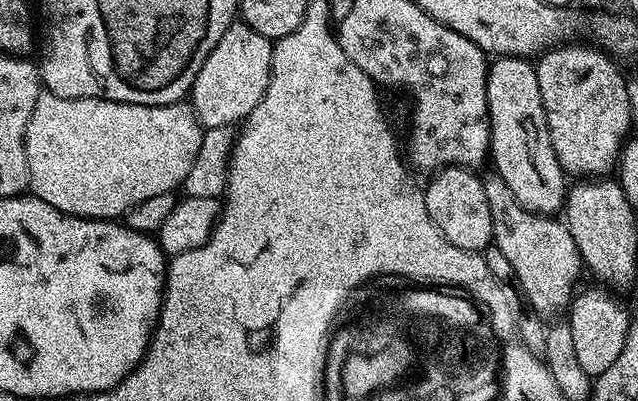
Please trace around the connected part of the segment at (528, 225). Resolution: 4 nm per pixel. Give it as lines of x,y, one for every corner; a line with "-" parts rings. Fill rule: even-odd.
498,175
490,176
483,177
483,186
485,187
485,199
489,199
489,215
493,215
493,235
491,236
493,245
500,248
502,254
512,264
514,280
516,282
519,280
519,289
527,296
528,303
526,304
538,312
542,318
554,318
556,316
554,313
558,309
566,310
570,306
573,290
580,284
578,283
579,272
582,274
585,269
577,243
573,243
573,235
569,235
567,226
562,220
521,207
521,203
513,199
513,191
505,187
505,179
501,179

